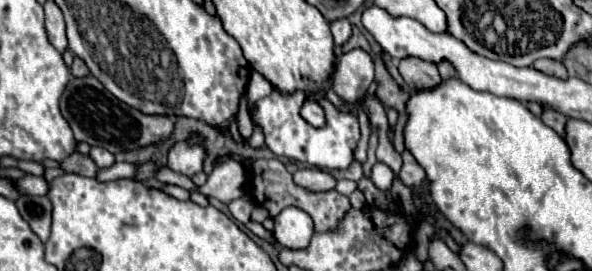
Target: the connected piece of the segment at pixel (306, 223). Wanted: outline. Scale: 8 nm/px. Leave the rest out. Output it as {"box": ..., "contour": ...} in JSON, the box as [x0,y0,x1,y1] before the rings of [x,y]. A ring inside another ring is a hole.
{"box":[273,208,313,250],"contour":[[[285,208],[275,218],[275,230],[273,236],[277,244],[291,248],[291,250],[303,250],[309,246],[313,236],[313,220],[309,214],[305,214],[299,208]]]}

